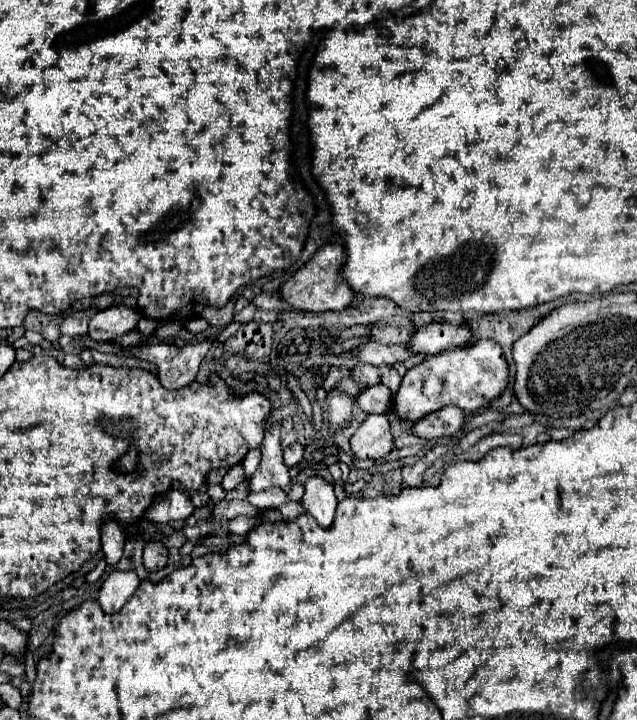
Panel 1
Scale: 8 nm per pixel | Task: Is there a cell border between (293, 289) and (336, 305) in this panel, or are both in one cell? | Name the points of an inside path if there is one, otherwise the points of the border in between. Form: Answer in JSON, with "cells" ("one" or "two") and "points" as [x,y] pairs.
{"cells":"one","points":[[301,297],[311,300],[325,297]]}

